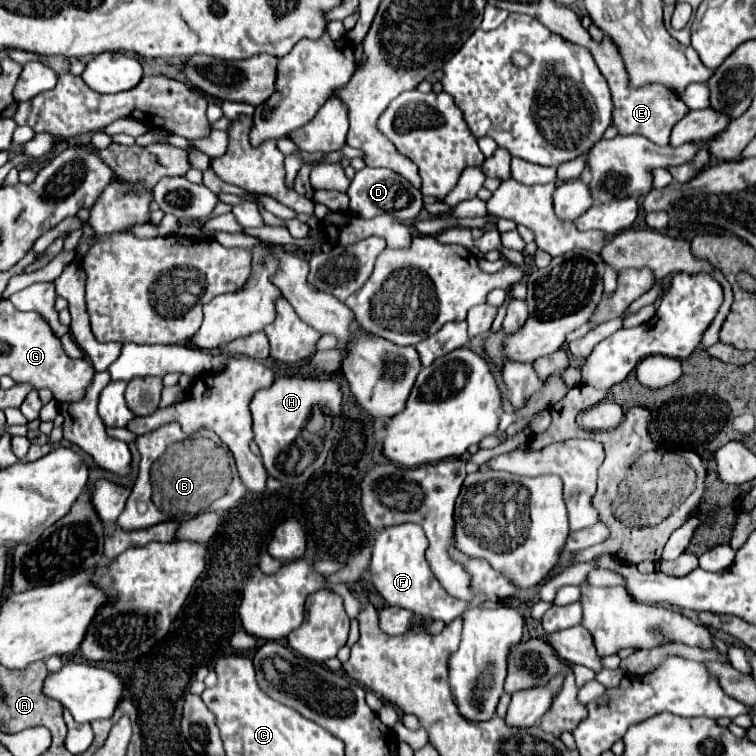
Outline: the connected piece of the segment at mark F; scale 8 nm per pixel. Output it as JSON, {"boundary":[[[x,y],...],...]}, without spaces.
{"boundary":[[[399,524],[393,528],[383,528],[375,534],[375,544],[371,550],[371,564],[367,568],[367,576],[373,588],[377,590],[377,594],[381,594],[381,598],[389,606],[409,608],[421,614],[423,618],[443,620],[445,624],[451,624],[465,610],[465,604],[447,596],[439,588],[437,580],[433,580],[429,564],[423,558],[425,548],[427,548],[427,538],[421,532],[421,526],[417,524],[405,524],[405,526]]]}

